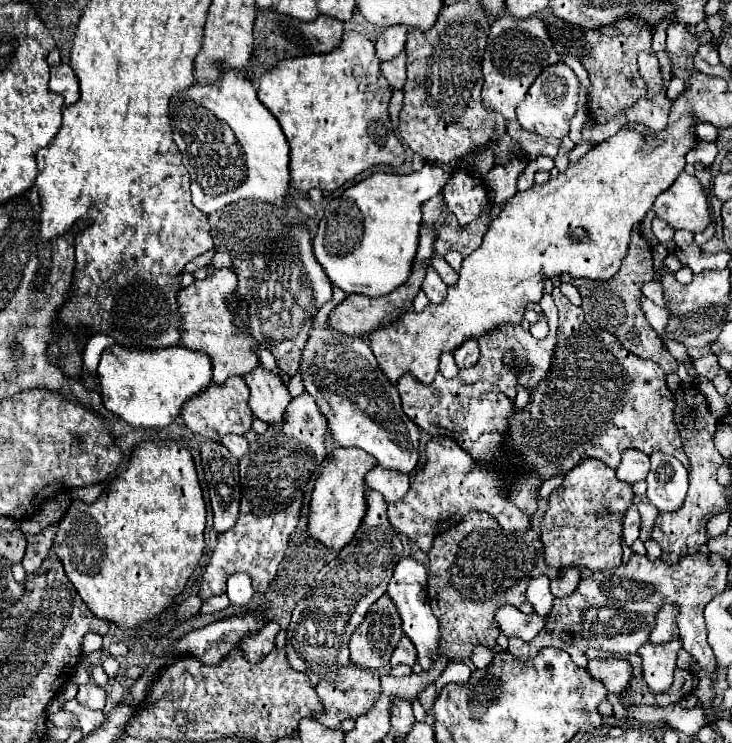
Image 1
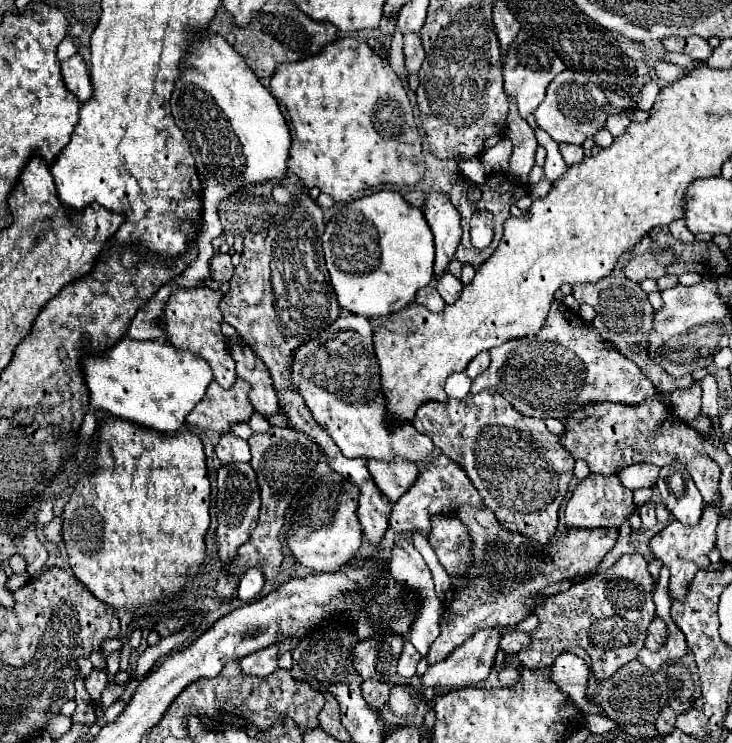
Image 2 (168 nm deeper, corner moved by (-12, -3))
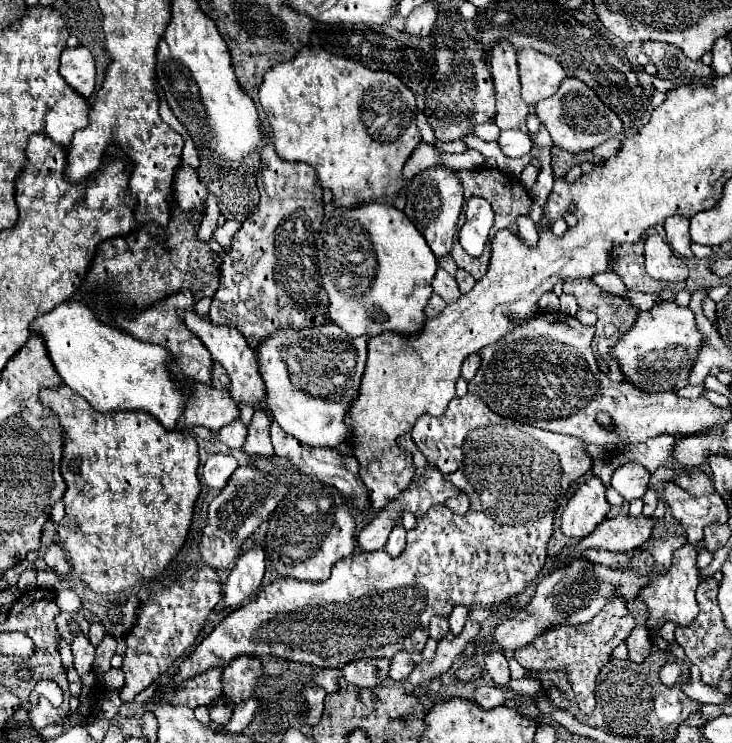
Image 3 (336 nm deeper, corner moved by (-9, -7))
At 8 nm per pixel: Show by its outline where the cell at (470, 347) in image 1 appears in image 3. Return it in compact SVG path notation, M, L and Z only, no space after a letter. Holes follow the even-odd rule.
M471 354L471 356L463 362L463 366L461 366L461 376L469 382L469 380L475 376L475 372L477 372L479 366L481 366L481 358L479 358L479 354Z

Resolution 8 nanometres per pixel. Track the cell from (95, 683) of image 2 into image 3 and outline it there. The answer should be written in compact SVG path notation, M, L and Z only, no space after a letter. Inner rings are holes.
M75 632L71 640L71 650L73 650L73 666L79 674L87 674L93 666L95 658L95 648L89 642L89 638L83 632Z

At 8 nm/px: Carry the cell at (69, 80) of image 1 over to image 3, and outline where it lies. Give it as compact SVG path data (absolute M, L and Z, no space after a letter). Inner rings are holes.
M85 46L65 48L61 54L61 76L81 96L89 98L95 90L95 62Z

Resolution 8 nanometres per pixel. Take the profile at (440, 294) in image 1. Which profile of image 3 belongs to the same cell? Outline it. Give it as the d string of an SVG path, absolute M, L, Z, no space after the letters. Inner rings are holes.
M439 268L437 274L435 274L435 278L433 278L433 290L435 290L435 294L439 294L447 304L449 304L449 302L457 302L457 298L461 296L455 278L453 278L451 274L447 274L443 268Z

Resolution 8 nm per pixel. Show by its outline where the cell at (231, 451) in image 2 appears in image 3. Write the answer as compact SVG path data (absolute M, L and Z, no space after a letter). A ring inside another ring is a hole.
M213 454L203 466L203 482L207 490L223 490L229 476L237 470L237 460L231 454Z

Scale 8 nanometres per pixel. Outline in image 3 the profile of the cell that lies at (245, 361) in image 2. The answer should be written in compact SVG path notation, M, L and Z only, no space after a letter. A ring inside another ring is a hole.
M193 310L185 312L185 326L189 326L191 332L195 332L199 336L199 340L207 346L207 350L211 352L213 360L219 360L221 366L227 370L229 376L229 392L231 398L235 402L247 402L251 406L257 406L257 402L263 400L265 394L265 386L263 380L259 378L259 370L257 370L257 360L255 360L255 352L249 348L249 344L245 342L245 338L239 334L239 330L231 328L231 326L217 326L213 324L209 318L199 316Z

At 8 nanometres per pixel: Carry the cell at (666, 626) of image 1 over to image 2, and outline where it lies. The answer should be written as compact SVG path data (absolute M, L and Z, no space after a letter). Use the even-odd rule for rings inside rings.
M654 618L650 628L648 628L648 638L646 638L644 646L648 650L656 652L656 650L660 650L664 646L666 640L668 640L668 626L666 626L666 622L662 618Z

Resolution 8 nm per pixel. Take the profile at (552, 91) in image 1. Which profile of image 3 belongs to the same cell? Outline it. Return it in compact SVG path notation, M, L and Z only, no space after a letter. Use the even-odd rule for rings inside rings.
M565 78L561 88L557 90L557 94L553 94L547 100L541 100L537 104L537 116L539 116L541 124L549 130L553 144L571 154L589 152L589 150L597 148L599 144L603 144L605 140L619 136L621 128L623 128L617 114L613 110L609 110L597 98L597 94L589 86L579 82L577 78Z

